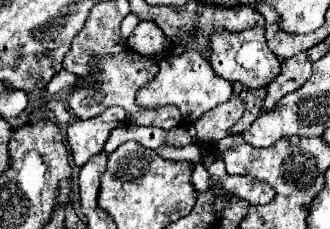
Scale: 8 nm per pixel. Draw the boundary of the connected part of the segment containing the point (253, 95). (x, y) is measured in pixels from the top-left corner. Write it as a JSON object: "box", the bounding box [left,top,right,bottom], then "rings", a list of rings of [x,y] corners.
{"box":[232,83,266,133],"rings":[[[234,83],[234,95],[244,99],[246,103],[246,113],[244,113],[244,119],[240,119],[240,123],[236,123],[236,127],[232,127],[232,133],[242,133],[244,129],[248,129],[254,119],[258,119],[260,115],[260,107],[262,107],[262,101],[266,97],[266,87],[264,89],[250,89],[250,87],[244,87],[242,83]]]}

